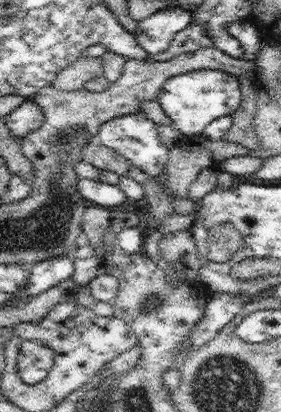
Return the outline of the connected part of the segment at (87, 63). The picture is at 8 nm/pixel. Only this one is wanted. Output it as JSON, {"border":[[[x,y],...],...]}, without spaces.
{"border":[[[81,55],[74,63],[65,67],[52,82],[59,90],[71,92],[84,88],[91,77],[103,75],[102,59],[100,56]]]}

